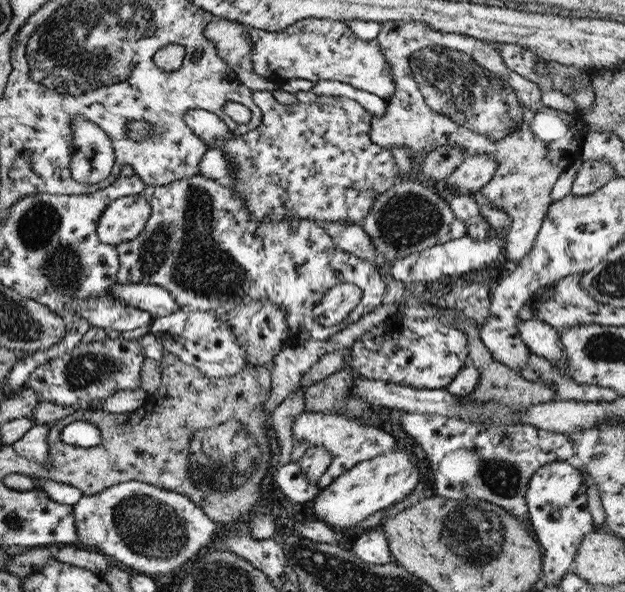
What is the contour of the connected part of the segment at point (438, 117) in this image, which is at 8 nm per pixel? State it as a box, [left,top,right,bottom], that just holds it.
[368,21,586,267]

